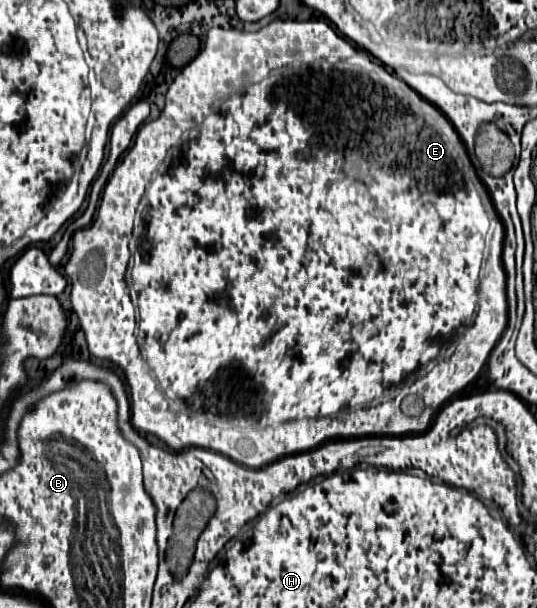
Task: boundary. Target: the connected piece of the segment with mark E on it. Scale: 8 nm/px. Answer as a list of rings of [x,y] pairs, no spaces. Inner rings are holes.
[[[271,21],[269,25],[261,27],[255,33],[247,33],[247,31],[232,26],[209,29],[205,38],[205,45],[199,51],[199,55],[171,83],[171,87],[165,95],[165,109],[161,111],[161,115],[155,121],[143,123],[139,127],[135,141],[133,141],[133,147],[129,149],[129,153],[125,153],[119,167],[109,177],[109,183],[103,191],[101,205],[99,205],[99,211],[97,211],[93,225],[77,231],[73,235],[73,253],[65,265],[65,275],[71,281],[71,307],[79,317],[79,323],[81,323],[81,329],[87,337],[87,345],[89,345],[91,355],[119,365],[125,373],[127,385],[131,389],[131,423],[133,423],[133,427],[139,433],[157,435],[161,441],[165,441],[175,451],[181,451],[187,447],[203,447],[203,449],[223,453],[223,455],[231,457],[233,461],[247,465],[247,467],[253,467],[253,469],[269,465],[269,463],[273,463],[281,457],[287,457],[287,455],[309,451],[309,449],[313,449],[325,441],[369,437],[371,433],[383,433],[383,435],[387,435],[387,433],[389,435],[391,433],[393,435],[423,433],[431,425],[431,419],[437,413],[437,409],[449,397],[453,397],[457,391],[461,391],[467,383],[471,383],[479,375],[479,371],[485,365],[493,345],[499,341],[499,337],[507,325],[507,301],[503,301],[503,307],[495,307],[495,303],[491,303],[489,307],[477,311],[477,307],[479,307],[479,275],[483,275],[483,259],[487,259],[489,247],[503,247],[505,227],[486,187],[473,169],[467,151],[462,147],[463,143],[461,143],[452,123],[433,103],[425,101],[405,81],[401,81],[394,73],[389,73],[383,64],[371,61],[367,51],[361,51],[361,49],[353,47],[349,41],[345,41],[343,37],[339,37],[325,21]],[[213,101],[223,101],[223,103],[219,103],[219,107],[211,107]],[[169,305],[173,305],[173,307],[177,305],[177,311],[171,311]],[[227,411],[231,415],[233,413],[249,413],[247,415],[249,421],[227,421],[225,419]]]

